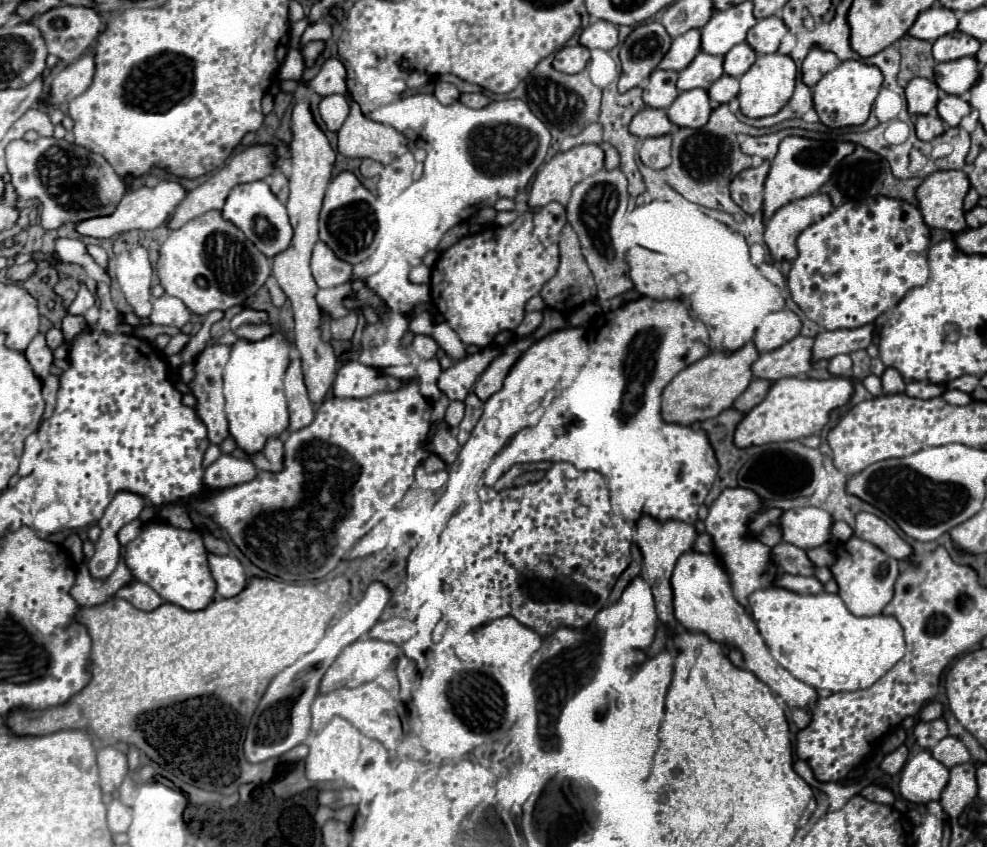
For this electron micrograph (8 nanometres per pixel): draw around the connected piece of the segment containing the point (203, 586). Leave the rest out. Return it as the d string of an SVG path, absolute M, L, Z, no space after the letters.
M150 521L144 525L142 533L126 545L124 561L136 581L150 585L164 601L180 605L182 609L198 611L214 599L216 583L208 569L202 537L196 531L178 529L162 521Z

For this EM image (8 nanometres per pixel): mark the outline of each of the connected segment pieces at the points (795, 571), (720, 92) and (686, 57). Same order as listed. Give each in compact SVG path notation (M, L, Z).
M778 543L772 549L772 557L774 561L784 569L784 573L790 575L806 575L812 577L814 575L814 563L808 559L808 553L790 545L790 543Z
M722 75L710 89L708 89L708 95L714 103L728 103L730 99L734 99L740 91L740 85L738 85L738 79L732 77L732 75Z
M690 29L688 33L676 37L672 41L670 51L664 55L662 63L658 65L660 69L672 69L672 71L682 71L692 63L692 59L700 51L700 29Z

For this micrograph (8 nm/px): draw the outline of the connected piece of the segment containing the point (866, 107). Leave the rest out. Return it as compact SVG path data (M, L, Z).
M842 61L834 71L826 73L816 87L814 93L814 109L818 111L820 121L826 127L848 127L848 125L862 125L866 123L870 109L876 101L876 95L882 87L882 73L876 65L868 65L862 61Z

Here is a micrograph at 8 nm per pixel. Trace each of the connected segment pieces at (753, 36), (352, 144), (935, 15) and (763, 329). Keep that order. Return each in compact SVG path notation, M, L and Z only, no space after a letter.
M778 15L760 19L750 31L748 31L748 43L756 53L776 53L780 47L782 37L788 33L788 27Z
M352 103L352 111L338 131L338 151L344 157L368 157L388 165L408 151L408 143L394 127L366 119Z
M932 7L916 19L916 23L910 27L908 35L924 41L936 41L942 35L954 33L958 29L958 15L944 7Z
M788 309L770 313L764 317L762 325L758 327L754 345L758 347L760 353L778 349L784 343L788 343L790 339L794 339L800 333L800 329L802 329L802 323L796 313L792 313Z

